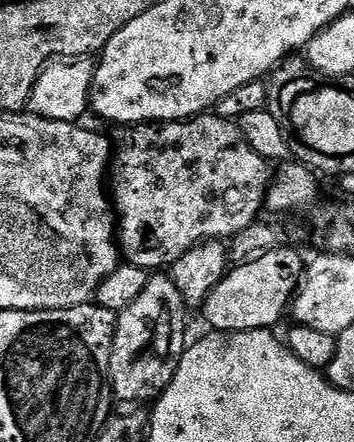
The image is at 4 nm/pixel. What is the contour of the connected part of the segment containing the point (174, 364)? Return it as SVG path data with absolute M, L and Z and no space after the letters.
M168 275L149 276L142 295L138 295L130 307L119 313L108 368L112 395L117 402L152 403L166 391L170 379L174 379L174 371L178 371L178 363L189 340L188 313L190 306L185 303L176 282Z

